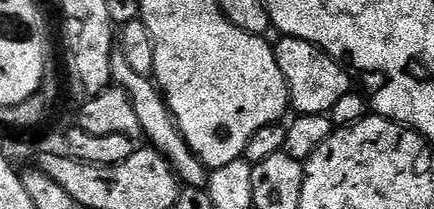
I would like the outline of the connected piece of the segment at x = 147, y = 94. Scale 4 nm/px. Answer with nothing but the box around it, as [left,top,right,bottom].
[111,50,209,188]

